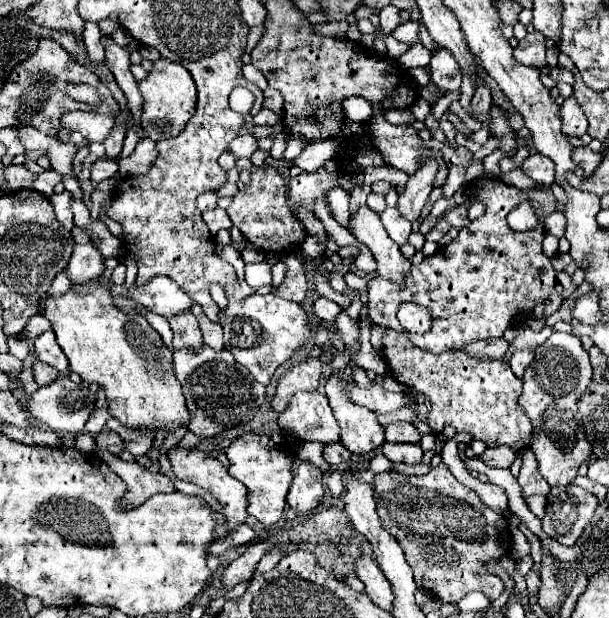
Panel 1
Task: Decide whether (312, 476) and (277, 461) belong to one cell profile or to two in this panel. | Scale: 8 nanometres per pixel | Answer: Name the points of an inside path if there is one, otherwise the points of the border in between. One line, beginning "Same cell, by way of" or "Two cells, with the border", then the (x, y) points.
Two cells, with the border (287, 505), (286, 497), (288, 496), (288, 491), (293, 481), (291, 466), (294, 462), (295, 457)

